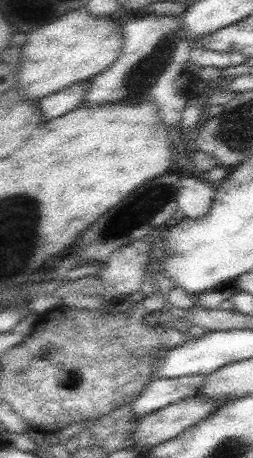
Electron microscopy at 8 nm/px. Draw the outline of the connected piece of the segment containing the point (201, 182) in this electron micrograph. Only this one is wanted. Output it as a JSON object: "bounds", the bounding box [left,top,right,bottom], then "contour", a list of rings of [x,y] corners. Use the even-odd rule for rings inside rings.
{"bounds":[177,176,215,220],"contour":[[[180,176],[179,179],[177,208],[184,212],[185,218],[202,220],[212,208],[215,185],[208,183],[203,176]]]}

